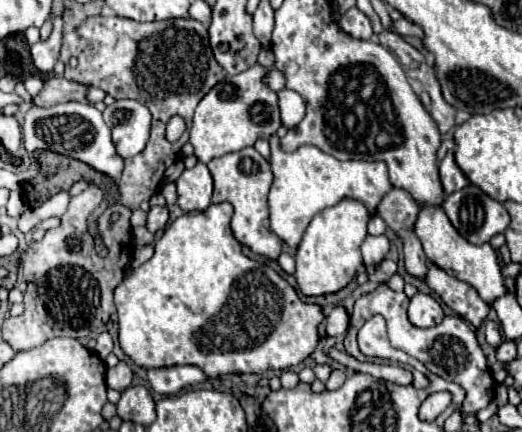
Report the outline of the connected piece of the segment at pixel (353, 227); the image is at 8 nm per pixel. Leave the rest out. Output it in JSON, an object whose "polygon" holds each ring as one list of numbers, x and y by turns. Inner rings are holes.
{"polygon":[[344,198,336,206,324,208,308,224,298,250,296,250,296,282,306,296,320,296,344,288,354,276,356,268,362,264,360,246,366,238,366,224,370,212,360,200]]}

